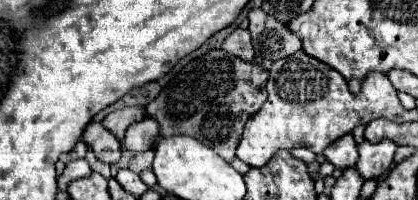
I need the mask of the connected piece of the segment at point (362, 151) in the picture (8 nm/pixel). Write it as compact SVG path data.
M384 139L380 143L360 143L358 145L358 163L356 171L362 175L362 179L378 179L382 177L390 167L394 159L394 151L398 149L396 143Z

